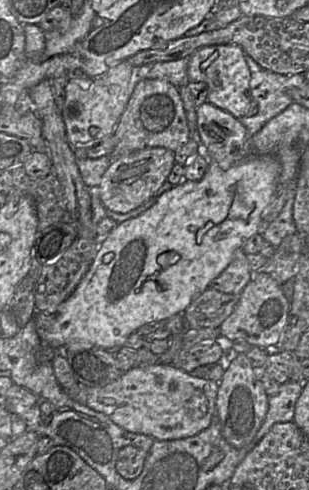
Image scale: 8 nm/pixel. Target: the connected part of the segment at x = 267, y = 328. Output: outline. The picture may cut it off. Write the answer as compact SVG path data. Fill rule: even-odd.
M253 273L252 279L239 294L234 311L219 327L220 335L232 342L245 340L252 346L271 351L279 347L289 310L290 301L285 297L282 285L268 274Z

